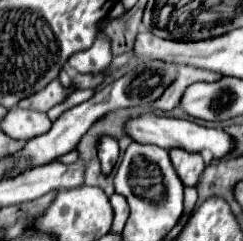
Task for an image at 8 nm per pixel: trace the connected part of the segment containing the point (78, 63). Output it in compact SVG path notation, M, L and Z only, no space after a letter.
M97 35L95 43L87 49L87 51L79 51L75 53L67 63L71 67L71 61L75 61L74 72L87 73L101 73L107 71L111 65L111 49L109 49L109 39L105 35Z

